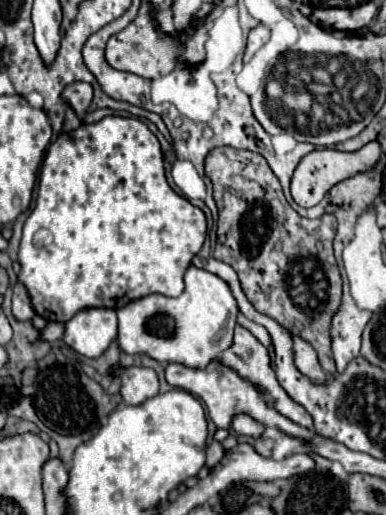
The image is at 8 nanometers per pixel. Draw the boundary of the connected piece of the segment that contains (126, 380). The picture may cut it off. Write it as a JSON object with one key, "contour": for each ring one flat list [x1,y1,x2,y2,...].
{"contour":[[117,367,117,377,121,379,121,395,127,405,141,405,159,393,159,377,147,367]]}

